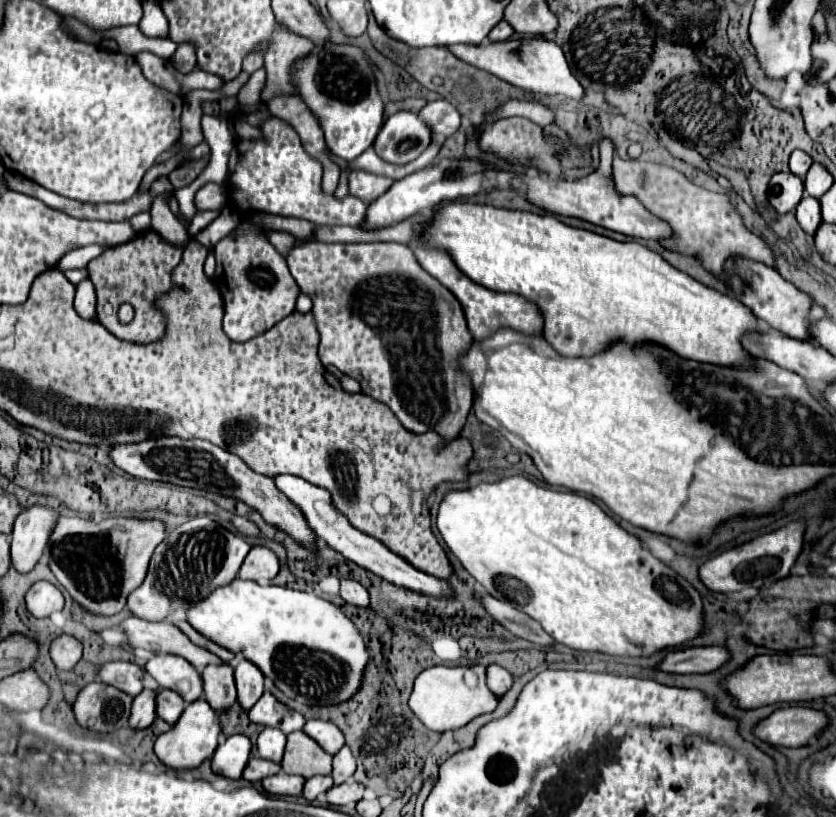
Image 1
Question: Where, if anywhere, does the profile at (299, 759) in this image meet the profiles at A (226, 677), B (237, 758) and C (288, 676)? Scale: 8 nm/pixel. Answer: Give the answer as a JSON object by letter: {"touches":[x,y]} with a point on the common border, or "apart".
{"A":"apart","B":"apart","C":"apart"}

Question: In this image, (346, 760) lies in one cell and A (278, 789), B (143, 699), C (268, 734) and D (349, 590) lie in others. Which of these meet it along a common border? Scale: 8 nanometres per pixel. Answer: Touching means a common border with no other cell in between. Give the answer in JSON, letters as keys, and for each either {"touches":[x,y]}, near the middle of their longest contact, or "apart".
{"A":"apart","B":"apart","C":"apart","D":"apart"}

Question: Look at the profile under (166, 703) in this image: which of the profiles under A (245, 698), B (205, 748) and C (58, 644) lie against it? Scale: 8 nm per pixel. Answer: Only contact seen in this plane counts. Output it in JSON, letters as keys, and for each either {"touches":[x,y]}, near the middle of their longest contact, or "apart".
{"A":"apart","B":{"touches":[180,715]},"C":"apart"}

